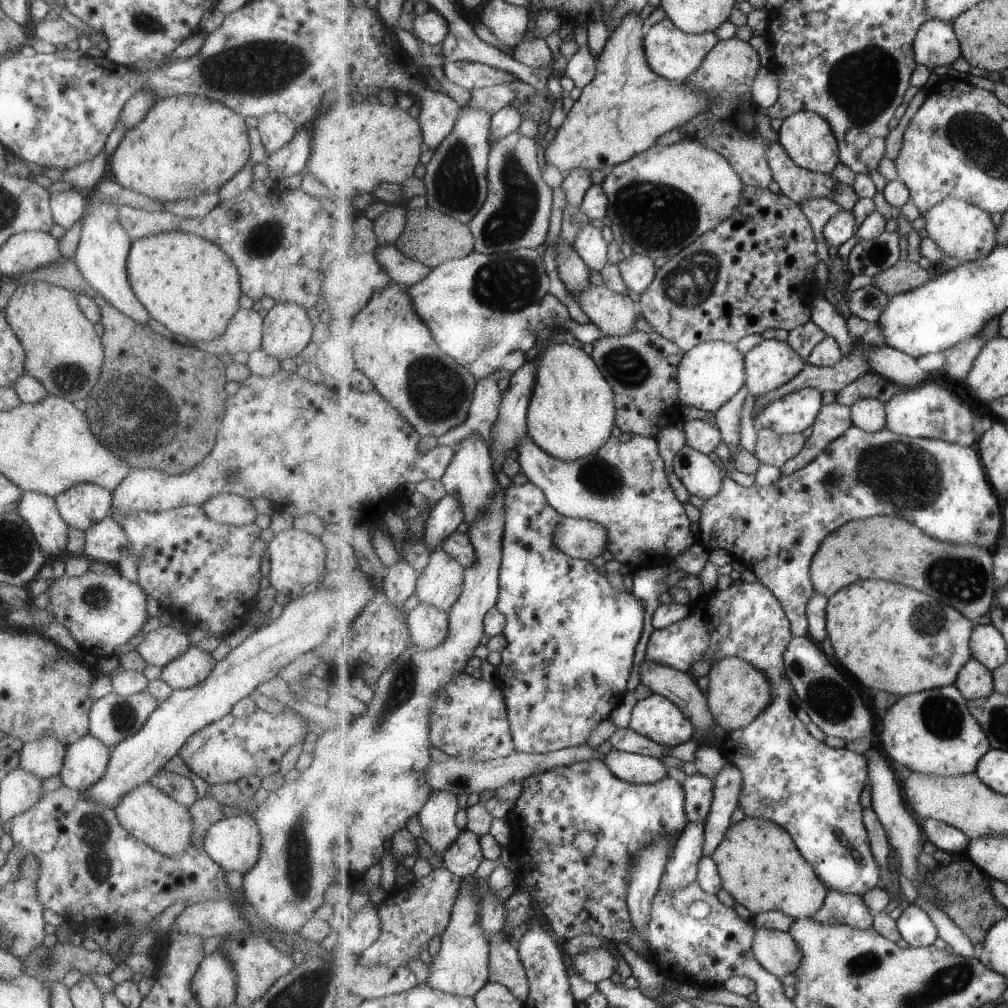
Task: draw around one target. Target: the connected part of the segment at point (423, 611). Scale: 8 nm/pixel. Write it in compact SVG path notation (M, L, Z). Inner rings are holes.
M419 603L407 615L411 644L432 649L448 637L450 615L443 609L427 603Z

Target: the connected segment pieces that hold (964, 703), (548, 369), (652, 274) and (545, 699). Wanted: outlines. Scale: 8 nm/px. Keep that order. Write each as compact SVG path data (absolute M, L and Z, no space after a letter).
M957 685L921 691L901 697L883 717L883 747L886 754L909 770L926 775L956 777L975 773L983 756L992 749L990 736L970 711L969 700Z
M557 342L553 345L545 348L539 354L539 358L534 358L535 362L540 366L538 368L538 384L534 390L534 396L531 399L530 407L528 410L528 434L531 435L531 438L543 449L545 452L551 454L558 459L563 459L566 461L574 461L577 459L583 459L587 455L593 455L594 452L601 450L604 444L609 442L609 439L612 437L611 432L616 425L616 416L618 414L618 408L616 407L615 402L615 393L612 384L609 384L609 381L606 377L603 376L602 369L599 368L599 365L593 360L591 354L584 352L581 347L576 348L575 346L570 346L569 344L563 342Z
M632 252L617 264L627 286L640 295L655 280L659 268L653 260L653 257Z
M529 481L524 485L510 486L505 491L502 571L500 574L500 593L496 607L506 616L507 624L504 635L508 643L502 650L502 661L498 666L498 672L493 682L504 692L516 750L519 753L550 753L565 747L574 747L588 743L595 727L601 724L605 718L613 715L615 710L617 710L619 703L622 702L626 694L627 682L631 678L633 658L635 658L635 652L637 652L637 646L639 646L639 638L641 638L643 628L645 627L646 610L641 608L639 605L641 600L635 598L632 593L616 589L610 583L608 576L601 574L592 561L573 558L558 547L555 540L555 529L560 525L565 516L554 506L551 506L545 491L539 485Z

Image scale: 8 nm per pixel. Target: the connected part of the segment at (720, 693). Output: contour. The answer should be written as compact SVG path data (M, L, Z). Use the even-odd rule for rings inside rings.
M727 657L712 666L707 691L711 712L727 732L749 726L770 705L773 692L768 676L739 657Z

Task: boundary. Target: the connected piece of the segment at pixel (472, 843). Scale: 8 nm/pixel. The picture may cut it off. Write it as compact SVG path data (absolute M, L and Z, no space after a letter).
M468 828L443 854L443 866L462 879L478 875L478 868L484 860L480 836Z

